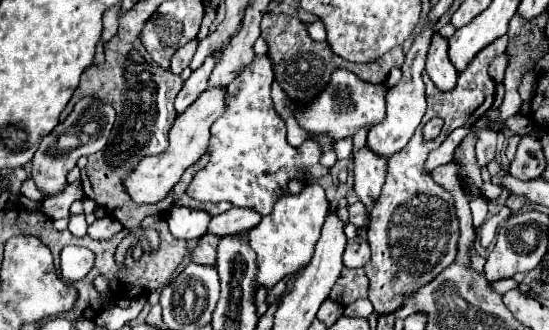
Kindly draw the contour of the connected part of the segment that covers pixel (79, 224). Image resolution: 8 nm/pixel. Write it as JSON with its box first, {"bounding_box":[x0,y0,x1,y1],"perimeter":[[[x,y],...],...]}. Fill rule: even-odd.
{"bounding_box":[68,213,88,237],"perimeter":[[[80,213],[80,215],[70,215],[70,225],[68,225],[68,229],[70,229],[70,233],[76,235],[76,237],[86,235],[86,231],[88,231],[88,223],[86,223],[84,213]]]}

